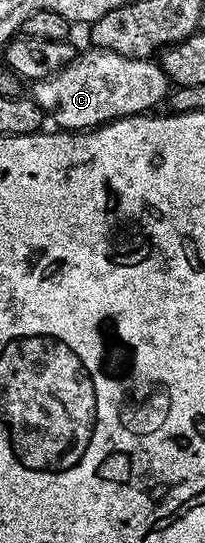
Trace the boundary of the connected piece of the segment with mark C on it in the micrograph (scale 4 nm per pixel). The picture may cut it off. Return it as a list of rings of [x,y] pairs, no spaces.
[[[87,47],[80,57],[72,56],[61,72],[34,82],[29,93],[60,130],[90,131],[120,117],[150,114],[154,105],[166,102],[172,85],[158,60],[133,59],[117,55],[117,51]]]

